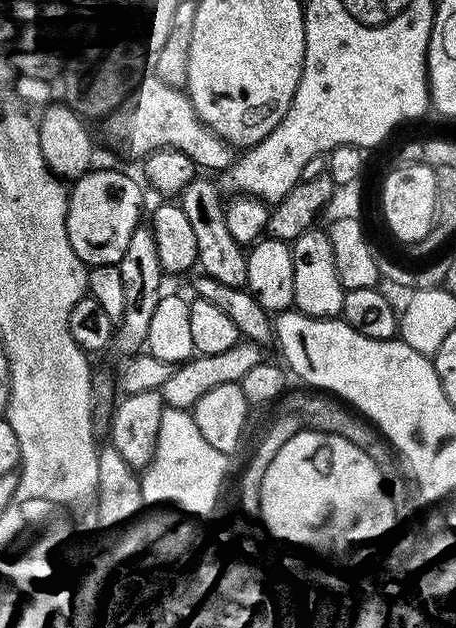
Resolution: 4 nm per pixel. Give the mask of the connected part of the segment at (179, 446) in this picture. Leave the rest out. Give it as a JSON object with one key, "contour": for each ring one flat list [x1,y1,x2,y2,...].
{"contour":[[165,406,162,425,158,425,154,457,140,475,144,502,148,505,165,503,188,515,208,515,220,503,224,478,228,475,228,462,229,456,214,449,214,445,209,445,206,437,198,433,191,410]]}

